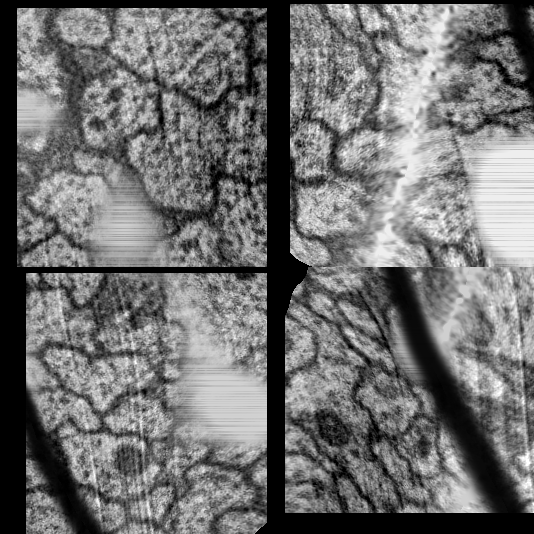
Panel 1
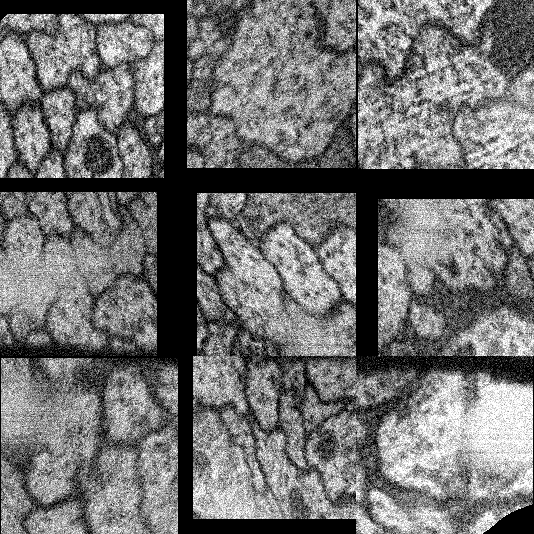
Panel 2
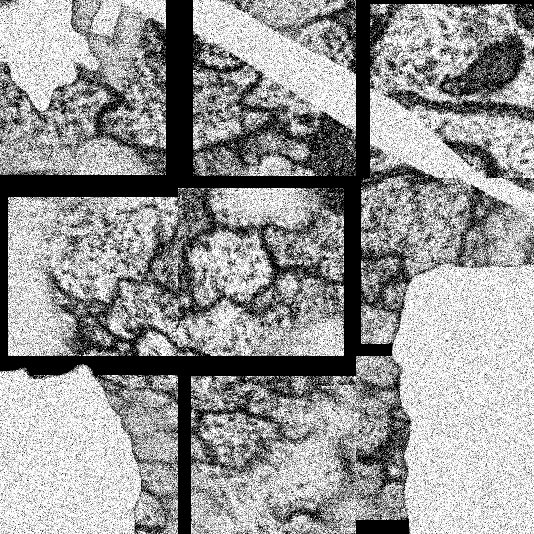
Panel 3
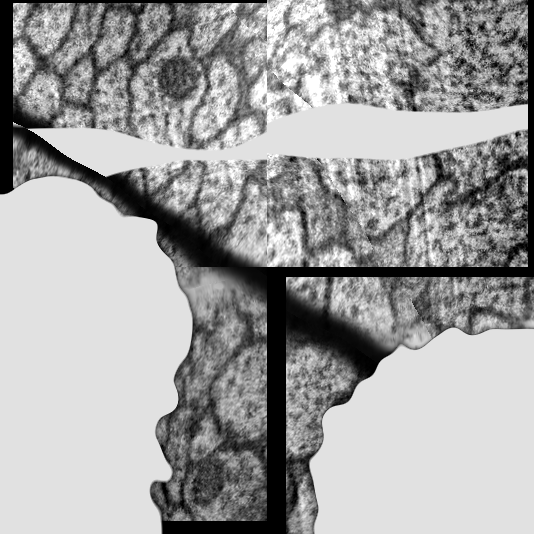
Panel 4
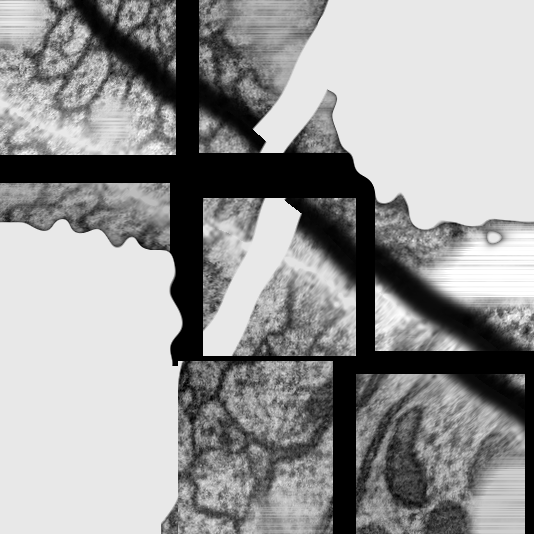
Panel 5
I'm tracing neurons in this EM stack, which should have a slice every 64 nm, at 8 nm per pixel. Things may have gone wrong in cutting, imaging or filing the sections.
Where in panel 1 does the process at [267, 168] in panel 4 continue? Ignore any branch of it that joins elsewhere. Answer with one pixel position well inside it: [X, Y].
[121, 330]

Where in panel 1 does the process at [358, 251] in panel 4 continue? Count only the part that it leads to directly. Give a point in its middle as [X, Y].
[132, 280]

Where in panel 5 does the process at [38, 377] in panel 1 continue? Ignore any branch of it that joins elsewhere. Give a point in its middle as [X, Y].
[228, 147]

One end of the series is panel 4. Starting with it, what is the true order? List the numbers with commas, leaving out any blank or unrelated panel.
4, 2, 3, 5, 1

